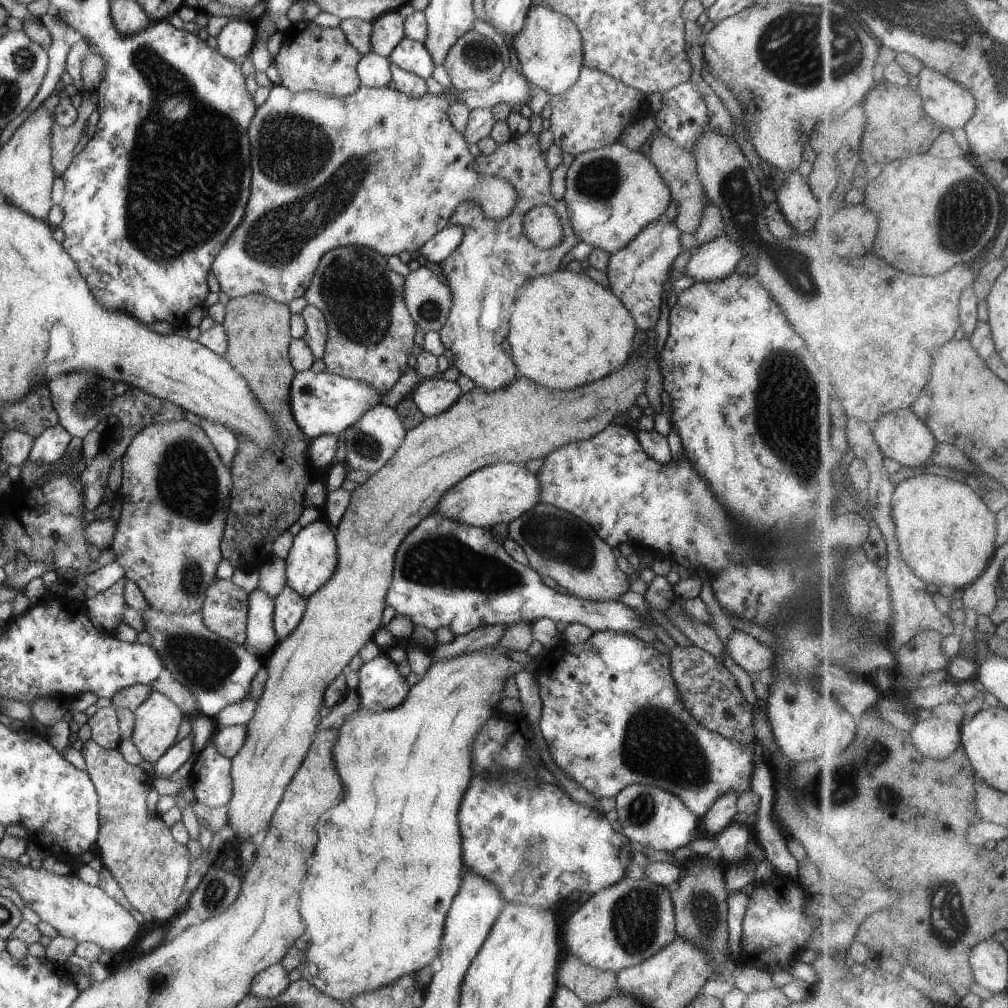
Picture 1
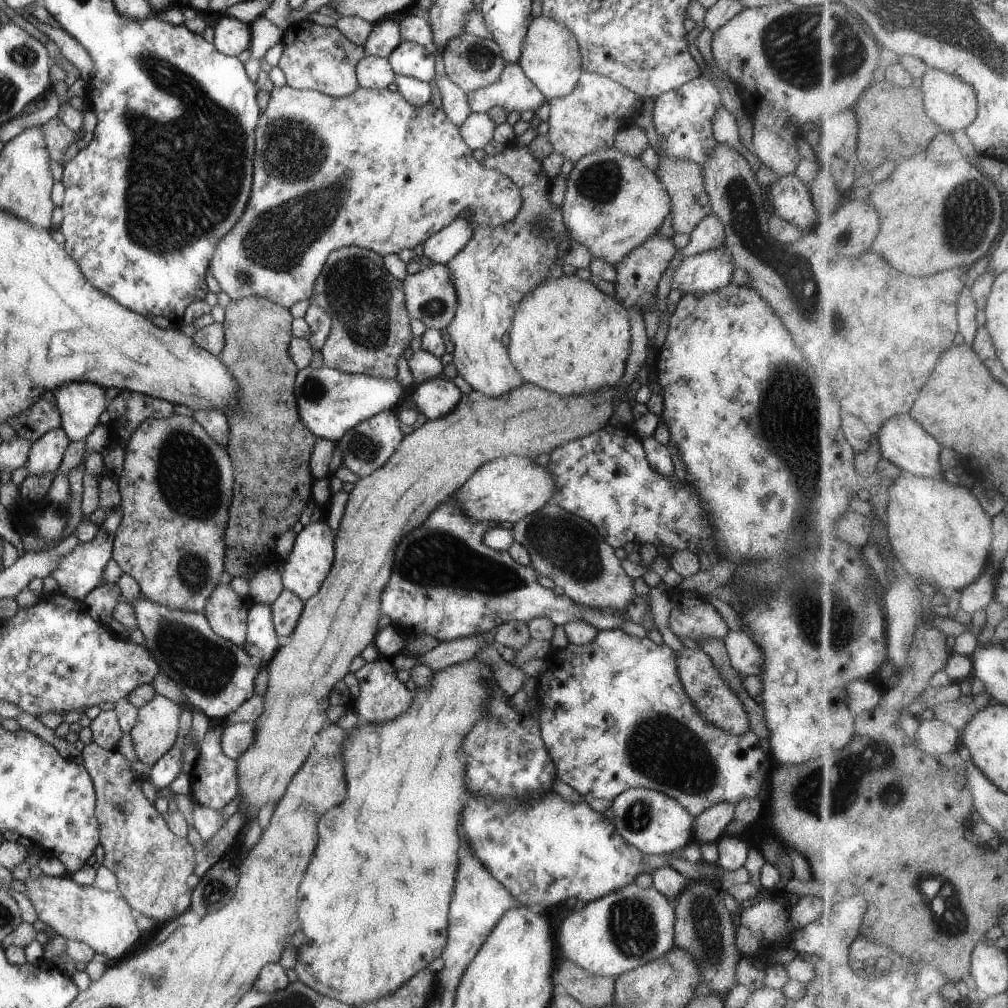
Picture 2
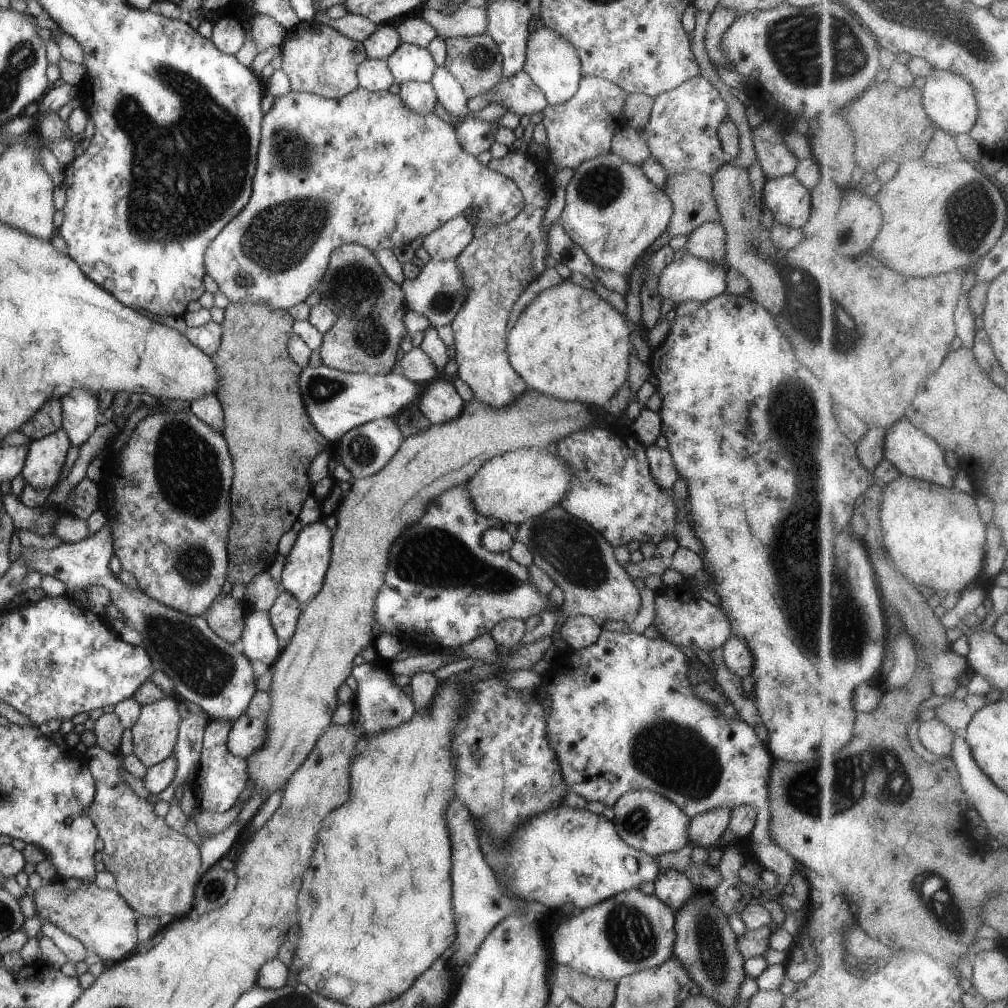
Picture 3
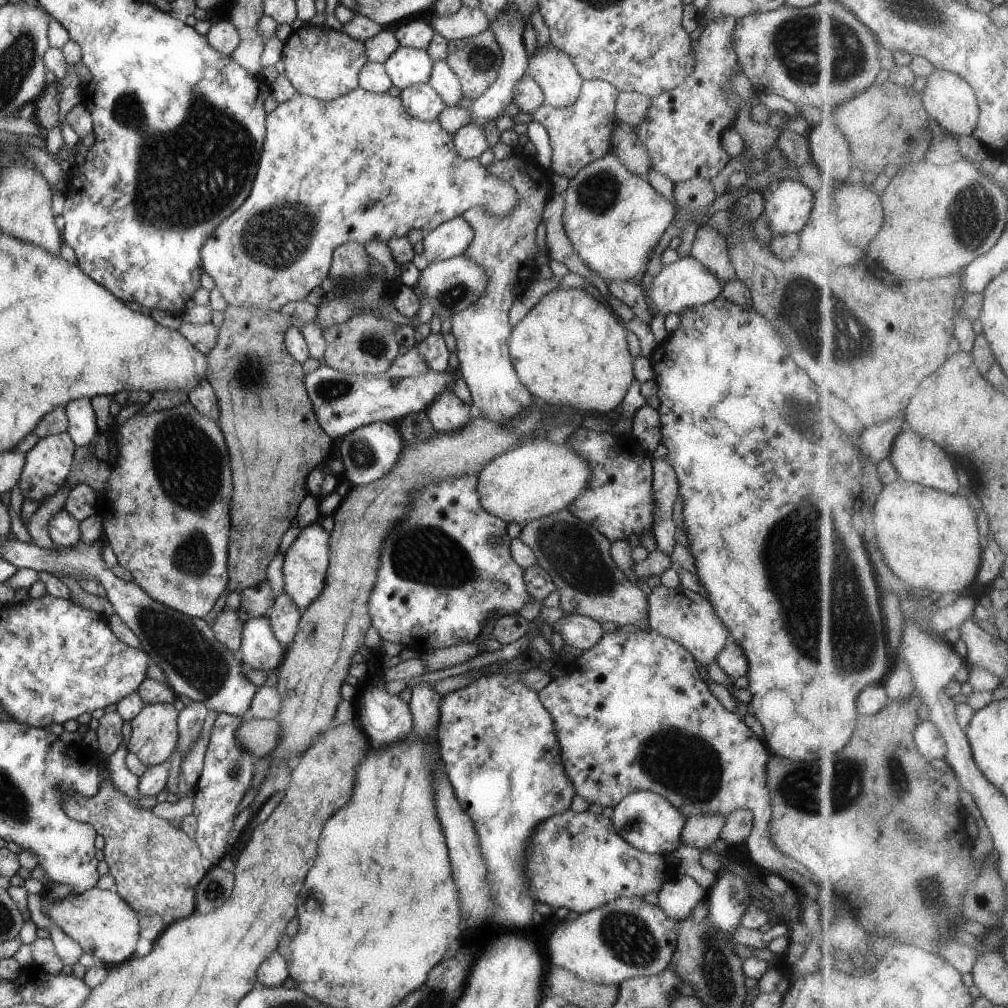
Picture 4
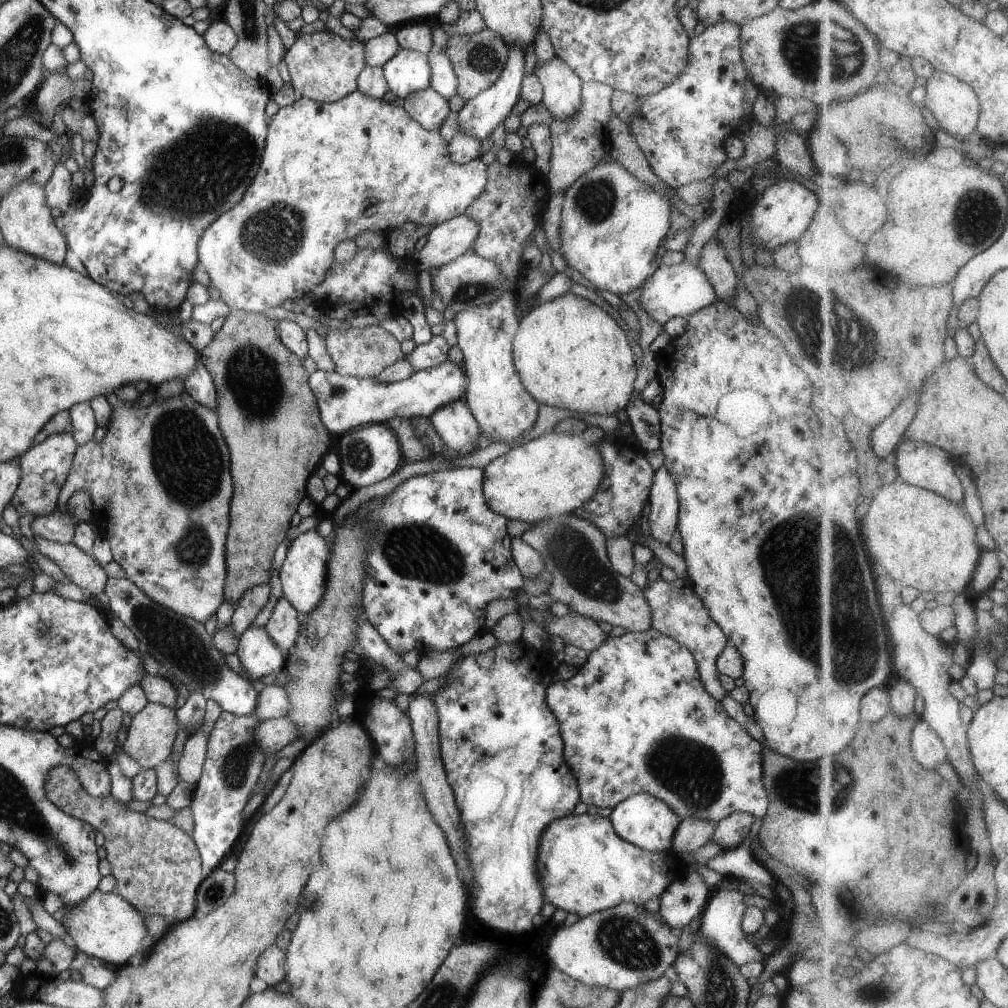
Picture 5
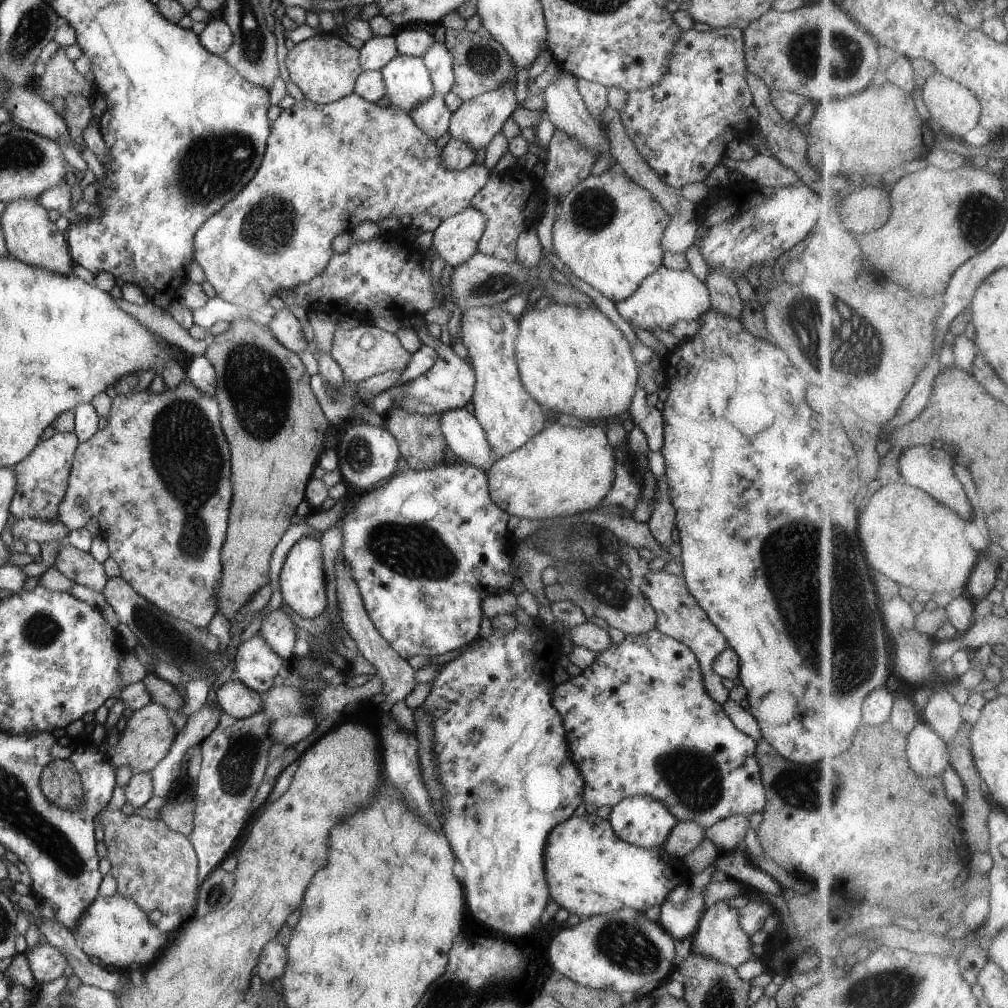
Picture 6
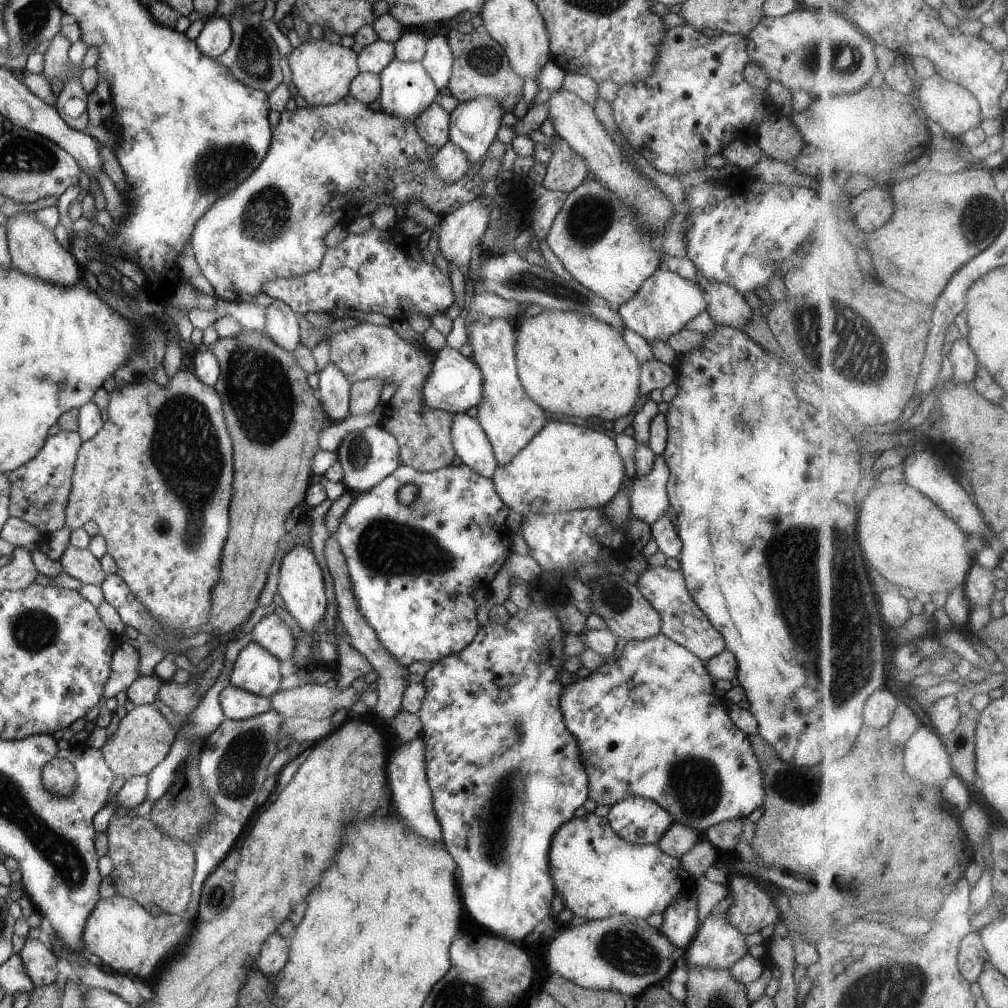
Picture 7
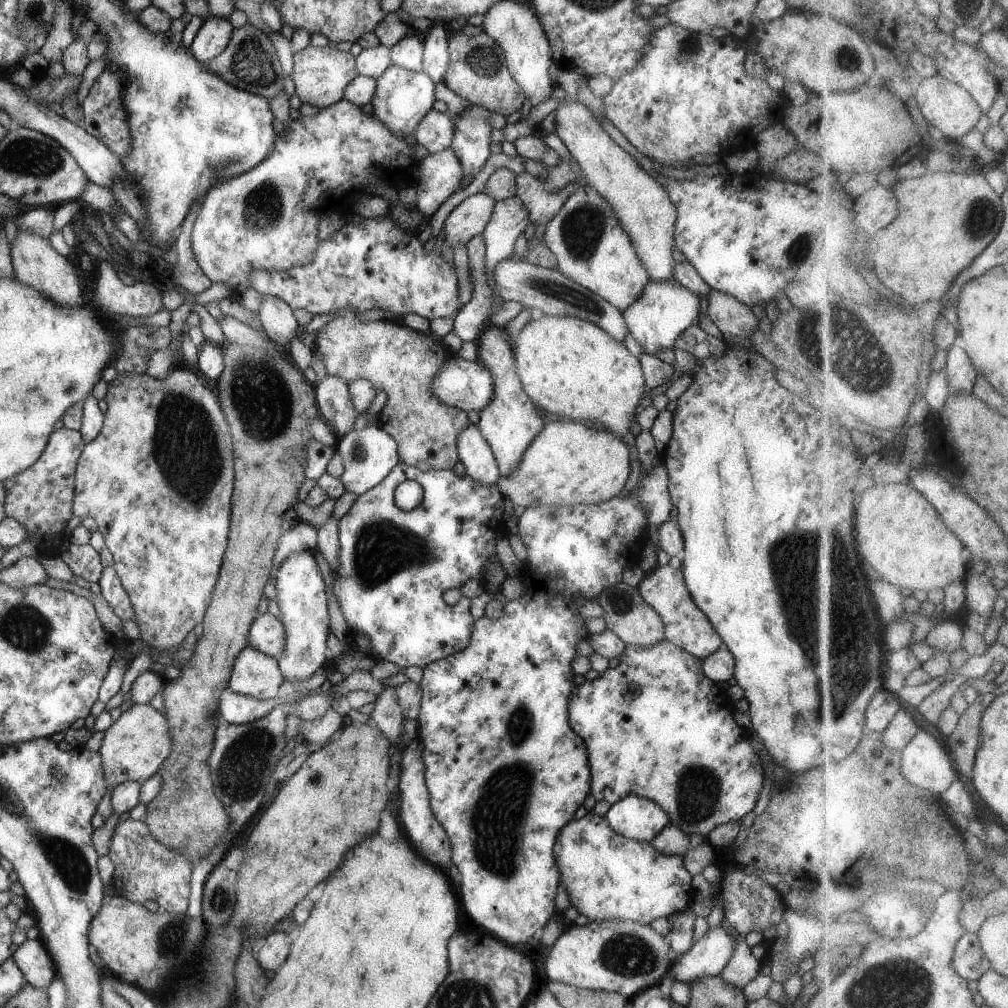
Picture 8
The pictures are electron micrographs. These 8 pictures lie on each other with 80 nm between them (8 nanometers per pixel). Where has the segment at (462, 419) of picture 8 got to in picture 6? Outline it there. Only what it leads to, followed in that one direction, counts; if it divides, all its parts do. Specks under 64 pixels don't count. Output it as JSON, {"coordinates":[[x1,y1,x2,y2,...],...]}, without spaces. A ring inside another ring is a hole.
{"coordinates":[[366,321,354,328,354,330,349,330,342,324,335,331,332,350,330,350,329,354,340,366,343,378,354,383,363,382,390,369,403,372,411,356,402,347,396,335,385,332],[392,408,385,415,385,430,388,430,398,442,399,454,406,460,411,470,433,469,445,462,445,450,448,449,448,444,446,444,442,430,440,430,440,426,442,426,440,416,442,413,425,416,416,412,406,412,402,408]]}

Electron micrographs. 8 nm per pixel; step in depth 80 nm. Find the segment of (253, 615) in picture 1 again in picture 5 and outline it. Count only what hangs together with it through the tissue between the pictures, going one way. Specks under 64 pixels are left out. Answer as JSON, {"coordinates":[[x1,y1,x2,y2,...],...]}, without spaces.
{"coordinates":[[250,626,239,638,236,654,240,658,245,677,254,684,255,681,276,674,284,669,287,654,283,653,264,626]]}

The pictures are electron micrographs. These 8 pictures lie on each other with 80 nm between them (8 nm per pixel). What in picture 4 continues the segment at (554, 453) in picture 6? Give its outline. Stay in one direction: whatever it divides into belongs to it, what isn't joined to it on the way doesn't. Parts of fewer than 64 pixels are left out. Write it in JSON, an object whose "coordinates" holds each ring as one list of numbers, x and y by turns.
{"coordinates":[[540,436,490,461,478,475,476,492,488,514,524,526,568,508,586,490,590,478,590,464,568,448,566,442,557,445]]}

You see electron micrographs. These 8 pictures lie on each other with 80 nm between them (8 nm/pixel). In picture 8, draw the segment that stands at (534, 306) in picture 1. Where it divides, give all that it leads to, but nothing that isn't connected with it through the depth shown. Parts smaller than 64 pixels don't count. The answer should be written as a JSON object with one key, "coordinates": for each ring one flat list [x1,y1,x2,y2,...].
{"coordinates":[[537,314,525,324,512,344,517,373,523,384,523,389,541,412,554,412,568,417,569,420,584,419,588,422,600,422,604,428,613,430,614,434,624,437,628,445,630,473,618,496,627,498,638,485,641,474,641,464,637,456,638,450,634,444,635,437,629,432,630,423,638,412,640,400,648,391,639,357,632,355,626,349,624,342,617,341,597,324,571,316]]}

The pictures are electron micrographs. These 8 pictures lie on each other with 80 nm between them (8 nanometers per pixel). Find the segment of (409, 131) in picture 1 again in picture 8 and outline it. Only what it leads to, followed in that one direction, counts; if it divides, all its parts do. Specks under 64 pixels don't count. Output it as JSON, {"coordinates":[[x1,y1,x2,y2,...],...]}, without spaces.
{"coordinates":[[342,99,332,106,320,109,314,116,302,115,295,120,290,117,284,129,284,134,276,135,274,141,274,148,272,152,254,168,238,175,237,177,224,178,219,177,219,183,212,187,205,197,201,198,200,212,196,217,193,231,191,234,191,247,194,253,194,258,202,272,213,282,225,284,230,289,229,298,236,301,235,297,239,296,247,288,251,288,249,281,252,271,258,269,266,269,267,271,288,271,292,267,303,267,309,265,315,257,317,246,320,238,317,234,319,231,319,224,325,215,332,212,341,212,343,209,350,210,352,206,362,197,366,195,375,196,376,194,370,192,369,185,371,183,379,182,378,176,374,176,374,168,376,170,402,170,408,176,408,181,414,181,418,178,416,176,419,171,419,160,414,157,414,148,417,146,415,136,399,135,392,132,385,122,375,119,374,115,368,116,362,111,362,108,357,104,350,102,348,99]]}

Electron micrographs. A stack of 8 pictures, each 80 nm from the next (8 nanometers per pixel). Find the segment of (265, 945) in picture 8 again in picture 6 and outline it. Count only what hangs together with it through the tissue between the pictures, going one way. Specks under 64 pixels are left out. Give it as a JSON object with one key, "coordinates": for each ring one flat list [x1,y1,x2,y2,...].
{"coordinates":[[276,940,266,944,260,954,259,962,253,971,264,983,270,983,282,978,287,964,287,948,280,945]]}

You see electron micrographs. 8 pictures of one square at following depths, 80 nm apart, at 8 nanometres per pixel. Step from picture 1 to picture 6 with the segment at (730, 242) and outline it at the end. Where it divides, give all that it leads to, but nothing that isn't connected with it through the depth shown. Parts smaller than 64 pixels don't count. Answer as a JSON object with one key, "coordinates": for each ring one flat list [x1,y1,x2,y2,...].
{"coordinates":[[664,264,660,265,656,272,647,276,632,296,614,304,620,316,628,320,630,324,634,324,634,326,639,326,650,332,652,329,664,329,668,331,668,328,675,322,678,322,678,320,697,320,712,306,708,287,705,285,705,282,699,280,692,273,690,268,682,270,669,269]]}

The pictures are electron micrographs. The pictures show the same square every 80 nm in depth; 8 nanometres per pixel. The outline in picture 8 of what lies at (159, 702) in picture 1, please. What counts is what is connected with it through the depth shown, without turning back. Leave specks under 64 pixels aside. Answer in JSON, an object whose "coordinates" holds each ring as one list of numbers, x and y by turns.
{"coordinates":[[150,704,132,705,104,734,98,752,101,754,107,786,116,786,126,781,143,783,160,770,173,747,168,719]]}

